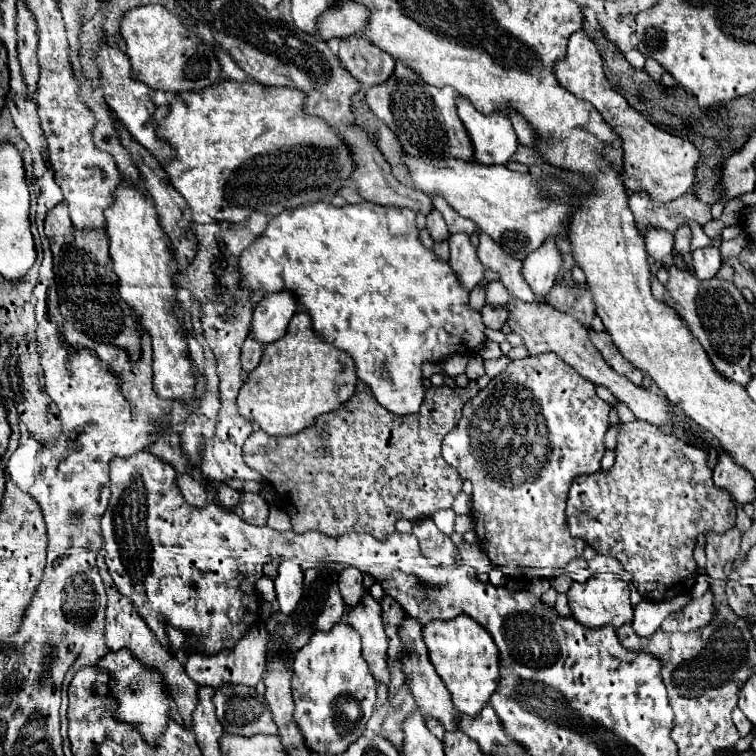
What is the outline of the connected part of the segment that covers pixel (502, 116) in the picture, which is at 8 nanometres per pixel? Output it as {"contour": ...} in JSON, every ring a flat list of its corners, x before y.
{"contour":[[461,95,457,97,457,111,471,137,477,163,503,165,511,159,517,147,517,135,505,111,483,115]]}

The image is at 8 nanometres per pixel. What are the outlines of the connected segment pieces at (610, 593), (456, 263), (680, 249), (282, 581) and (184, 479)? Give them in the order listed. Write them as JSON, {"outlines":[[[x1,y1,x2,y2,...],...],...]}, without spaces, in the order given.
{"outlines":[[[615,573,595,575,587,583,573,583,567,593,567,599,573,611,573,619,577,619,579,623,591,629,603,627,603,625,611,625,619,629,621,625,633,619,633,605,629,603,629,585]],[[455,233,449,237,449,245,451,245,451,267,457,273,459,281,463,283,463,287,467,287,469,291,483,279,485,267,481,265,479,257,477,257,477,249,471,243,471,237,465,233]],[[687,225,679,227,675,233,675,245,673,245,675,253,679,255,689,255,691,253,691,229]],[[289,555,279,557,281,564,278,575,274,580,279,611,283,615,291,615,297,609,297,603,301,601,304,593,304,572,299,565,287,560]],[[179,475,177,485,185,497,185,501,193,507,205,507,209,503,207,493,199,481,195,481,191,475]]]}

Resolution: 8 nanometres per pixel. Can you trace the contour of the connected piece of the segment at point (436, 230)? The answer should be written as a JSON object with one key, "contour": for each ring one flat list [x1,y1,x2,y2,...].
{"contour":[[435,209,427,215,427,227,429,227,429,233,431,233,431,237,433,237,435,241,443,241,443,239,449,237,447,225,445,225,441,213,435,211]]}

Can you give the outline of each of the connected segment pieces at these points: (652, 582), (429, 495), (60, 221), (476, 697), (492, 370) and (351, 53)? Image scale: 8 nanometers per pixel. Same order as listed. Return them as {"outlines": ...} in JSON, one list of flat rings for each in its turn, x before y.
{"outlines":[[[633,421,621,425,615,453,617,459,611,469,573,479,567,499,569,533,593,545,597,553,615,557,623,569,633,575,633,585,645,601,671,601,677,595,691,593,697,581,695,577,699,575,693,561,697,535,709,529,723,533,735,527,733,499,729,499,729,493,721,491,721,487,713,487,707,451,645,421]],[[471,381,465,389,459,389,459,387,457,387,457,391,455,391,455,389,449,389,447,385,441,385,441,387,433,387,433,385,431,385,431,387,427,389,427,393,425,393,425,401,423,401,423,407,421,407,419,413,397,417,397,415,385,411,385,409,375,401,373,393,369,391,369,387,367,387,365,383,359,383,359,389,355,391,355,395,353,395,349,401,345,401,337,411,329,411,329,413,325,413,325,415,319,415,319,417,315,419,313,425,305,427,305,431,301,431,301,433,297,433,297,435,289,435,289,437,273,437,273,441,265,439,267,443,265,443,265,445,259,445,259,447,257,447,259,451,255,451,255,467,253,467,253,469,257,469,257,471,263,475,263,481,265,481,269,487,273,487,273,489,277,491,275,497,279,499,279,503,281,503,283,507,289,507,289,509,285,509,285,513,289,515,289,519,291,519,291,529,293,529,295,533,319,531,319,533,323,533,323,535,327,535,327,537,337,537,337,535,345,535,345,533,367,533,367,535,373,535,375,539,381,539,381,541,383,541,383,539,387,539,387,537,395,531,395,523,397,523,399,519,405,517,407,521,417,521,419,517,421,517,421,519,423,519,423,517,433,517,435,511,439,511,439,509,449,509,449,507,453,505,453,499,461,493,463,479,461,479,461,477,457,475,457,471,455,471,453,467,449,467,449,463,445,463,445,459,441,457,441,441,445,439,445,435,447,435,449,431,453,431,453,427,455,427,457,421,461,419,461,409,463,409,463,405,465,405,477,391,479,391,479,387,477,387,475,381]],[[59,203,51,211,47,211,45,235,49,237,51,251,53,251,61,315,77,331,85,333,87,337,91,337,95,341,101,341,101,343,123,347,129,353,131,359,137,359,139,353,141,353,141,333,137,331,137,323,131,317,131,311,129,311,127,303,119,295,117,285,111,281,111,277,107,273,107,263,109,263,109,237,107,237,107,233,105,231,77,231,77,227,73,227,73,223,69,219,69,209,65,207,65,203]],[[457,615,451,621,427,623,423,629,423,641,429,649,433,667,451,693,455,707,465,715,477,715,477,711,489,703,489,697,501,679,497,645,491,635,477,621,469,619,469,615]],[[499,357,499,359,493,359,493,361,485,361,485,373,489,375,489,377,495,377,495,375,499,375,501,371,503,371,503,367,509,363,511,359,509,357]],[[365,37,343,39,339,43,339,61,363,87,383,83,395,67,395,59]]]}

